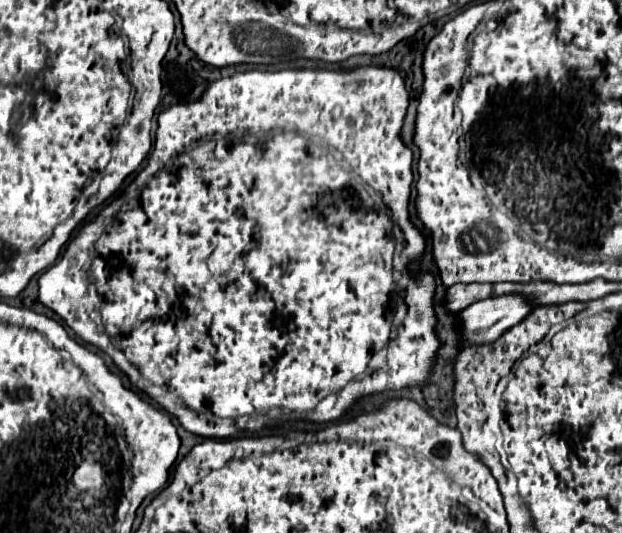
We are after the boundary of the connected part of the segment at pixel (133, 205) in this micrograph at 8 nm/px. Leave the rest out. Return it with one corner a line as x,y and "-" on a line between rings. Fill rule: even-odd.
370,65
370,67
356,67
356,69
350,69
350,71
328,71
328,69
314,69
314,71
312,71
312,69
298,69
298,71
284,69
284,71
276,71
276,73
270,73
270,71
266,71
266,73
262,73
262,71
246,71
246,73
236,73
234,77
226,77
226,79
214,81
214,83
206,89
206,93
202,95
200,101
190,103
190,105
170,107
170,109
164,109
164,111
158,115
158,129
156,129
156,141
154,141
154,151
152,151
150,163
148,163
148,167
134,179
134,183
128,185
126,191
118,197
124,205
112,201
112,203
104,209
104,213
100,213
94,220
80,227
78,235
70,240
68,249
66,249
66,253
62,255
62,259
60,259
58,263
54,263
46,273
40,275
40,281
38,281
38,283
40,283
40,301
42,301
46,307
50,307
56,315
60,315
60,319
62,319
70,329
74,329
76,335
78,335
80,331
84,331
84,333
90,331
88,337
84,335
84,341
88,341
88,343
92,343
92,345
96,345
96,347
100,345
100,349
102,349
104,353
106,351
106,353
114,359
114,363
130,377
130,381
132,381
138,389
144,389
144,393
148,393
162,409
166,409
166,411
170,411
174,417
178,417
178,421
182,423
184,429
188,429
190,433
200,435
200,437
214,437
214,439
234,437
234,435
240,431
240,427
236,427
236,421
226,419
226,417
252,415
252,413
260,413
260,411
266,413
266,411
270,411
270,409
274,409
274,407
284,407
284,409
290,409
290,411
296,411
296,409
304,411
304,413
290,413
290,419
292,419
292,417
300,417
300,419
308,419
308,421
314,421
314,423
320,423
320,421
326,423
326,421
334,421
334,419
342,417
342,413
346,411
346,407
348,407
354,399
358,399
358,397
362,397
362,395
368,395
368,393
374,393
374,391
400,391
400,389
426,385
435,364
434,355
436,355
436,351
438,351
438,347
440,347
440,341
438,341
438,337
436,337
436,333
434,333
434,325
436,325
436,317
434,317
434,311
432,311
434,279
432,279
432,275
428,275
427,272
423,272
419,278
418,276
414,277
408,270
408,265
412,260
422,258
424,237
422,237
422,233
420,233
420,231
410,223
410,219
408,219
408,199
410,199
410,185
412,185
412,151
410,151
410,149
402,143
402,139
400,139
400,129
402,129
402,121
404,121
406,109
408,109
408,91
406,91
406,87
404,87
404,81
402,81
402,77
400,77
394,69
388,69
388,67
374,67
374,65
-
392,221
398,225
404,235
404,246
395,248
395,252
394,241
392,241
392,237
390,237
390,233
388,233
388,229
392,227
-
89,269
92,269
92,271
90,271
92,287
96,287
96,291
104,297
102,307
100,307
102,302
100,295
98,295
96,291
88,291
90,282
87,272
-
394,282
402,298
401,300
400,298
393,298
393,309
391,310
395,312
393,322
401,322
402,325
398,329
398,334
391,339
388,345
386,365
384,365
382,369
378,369
378,371
372,371
372,373
364,377
364,379
360,379
362,375
366,375
368,361
370,361
372,353
374,353
374,351
380,351
380,349
384,347
384,343
388,341
388,337
390,337
392,319
388,317
388,309
390,309
390,297
392,297
392,293
394,293
-
106,333
110,335
112,343
114,343
116,347
120,347
120,351
124,351
126,355
120,355
118,349
116,349
116,353
114,353
112,349
106,347
106,345
112,345
112,343
108,343
108,335
106,335
-
126,357
128,357
128,359
142,371
142,375
144,375
146,379
150,379
152,383
144,383
144,379
140,379
140,371
136,371
136,367
132,367
132,363
128,363
-
196,411
202,411
204,417
218,417
220,423
208,423
208,419
200,419
200,415
196,415

